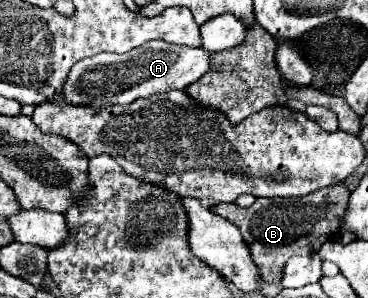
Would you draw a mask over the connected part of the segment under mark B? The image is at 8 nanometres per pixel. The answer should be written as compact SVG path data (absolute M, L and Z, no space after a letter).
M334 184L332 188L320 188L308 196L298 196L298 198L258 198L250 208L240 208L236 202L226 202L226 204L218 204L216 208L212 208L212 212L216 212L218 216L230 220L232 224L236 224L238 228L242 228L242 236L250 248L252 260L260 270L260 276L264 282L280 282L280 276L284 274L284 264L286 258L290 258L292 254L312 254L318 252L320 246L328 240L334 238L340 230L338 220L344 218L346 210L348 210L348 200L350 200L350 188L348 184Z

